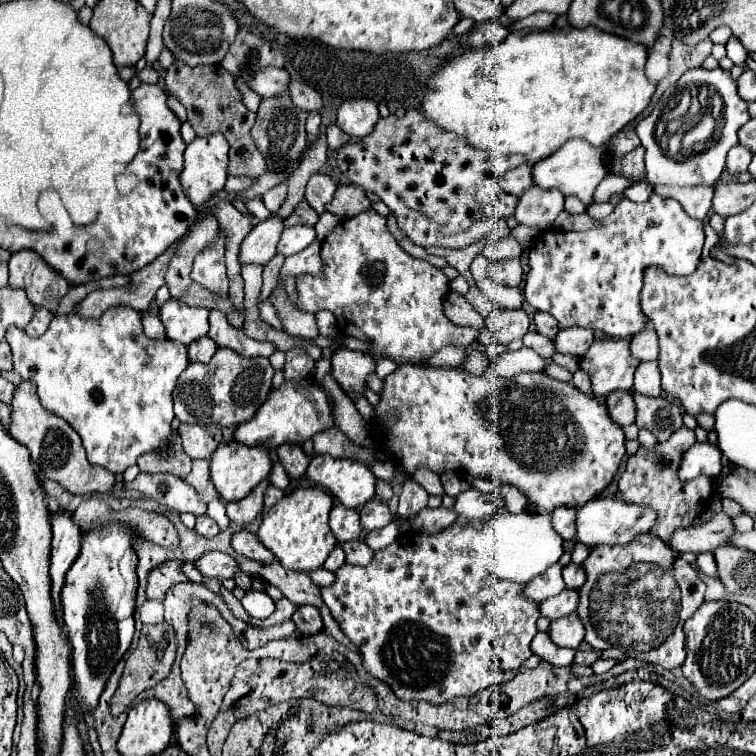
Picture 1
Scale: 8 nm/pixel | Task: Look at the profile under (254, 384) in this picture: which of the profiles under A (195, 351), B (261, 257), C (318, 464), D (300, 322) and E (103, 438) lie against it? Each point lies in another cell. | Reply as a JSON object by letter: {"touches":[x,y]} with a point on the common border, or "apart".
{"A":{"touches":[205,363]},"B":"apart","C":"apart","D":"apart","E":{"touches":[173,391]}}

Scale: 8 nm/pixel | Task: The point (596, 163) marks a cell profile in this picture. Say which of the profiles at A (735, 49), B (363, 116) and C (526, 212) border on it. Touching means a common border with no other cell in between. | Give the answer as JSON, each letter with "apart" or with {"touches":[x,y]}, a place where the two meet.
{"A":"apart","B":"apart","C":{"touches":[551,188]}}

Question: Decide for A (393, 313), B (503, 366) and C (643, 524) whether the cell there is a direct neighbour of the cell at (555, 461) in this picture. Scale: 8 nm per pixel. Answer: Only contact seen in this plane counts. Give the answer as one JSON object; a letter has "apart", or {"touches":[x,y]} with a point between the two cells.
{"A":{"touches":[411,364]},"B":{"touches":[514,375]},"C":{"touches":[587,502]}}

